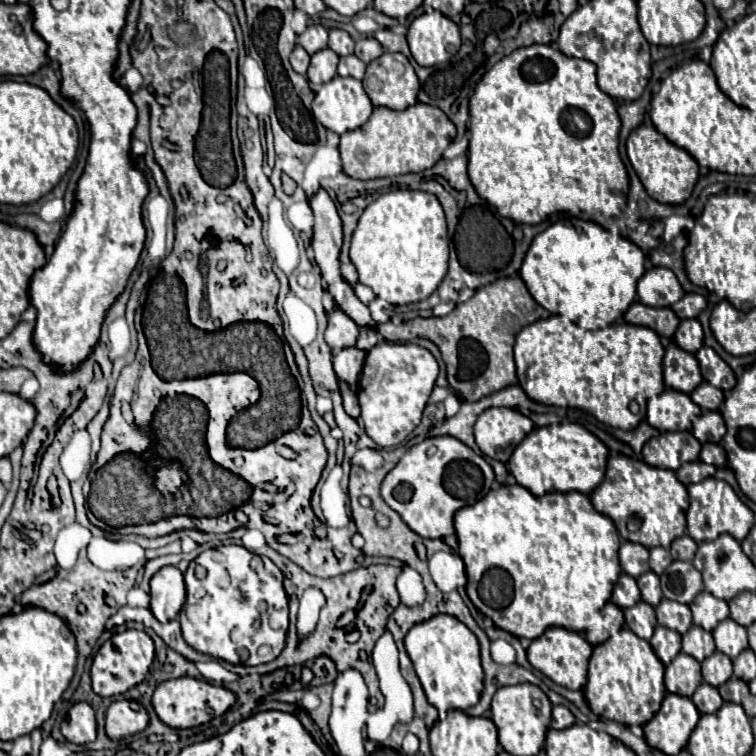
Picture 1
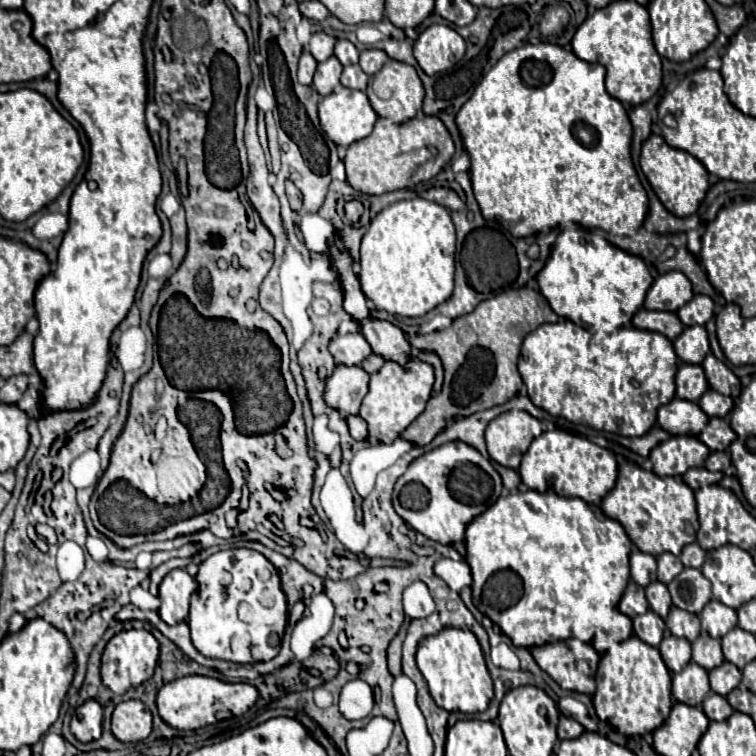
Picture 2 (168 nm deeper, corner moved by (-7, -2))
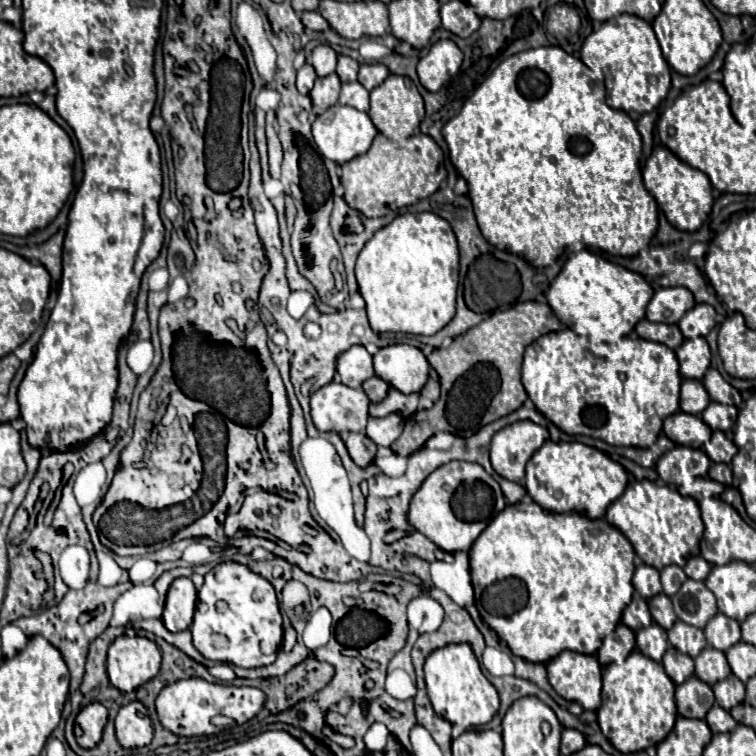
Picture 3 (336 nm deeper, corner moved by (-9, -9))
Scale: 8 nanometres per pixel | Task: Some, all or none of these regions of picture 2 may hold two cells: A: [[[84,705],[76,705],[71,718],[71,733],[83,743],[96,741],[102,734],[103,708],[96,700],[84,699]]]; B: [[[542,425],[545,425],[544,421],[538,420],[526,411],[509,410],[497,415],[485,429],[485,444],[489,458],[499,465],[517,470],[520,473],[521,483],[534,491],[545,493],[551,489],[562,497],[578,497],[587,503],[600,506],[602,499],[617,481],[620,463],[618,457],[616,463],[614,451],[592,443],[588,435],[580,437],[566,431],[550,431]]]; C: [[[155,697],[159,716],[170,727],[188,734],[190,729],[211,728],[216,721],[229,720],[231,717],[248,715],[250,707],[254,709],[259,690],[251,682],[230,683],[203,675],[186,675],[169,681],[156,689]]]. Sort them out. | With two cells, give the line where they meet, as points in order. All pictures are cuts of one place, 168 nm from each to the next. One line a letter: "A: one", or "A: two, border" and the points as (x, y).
A: one
B: two, border (546, 430), (525, 450), (517, 470)
C: one

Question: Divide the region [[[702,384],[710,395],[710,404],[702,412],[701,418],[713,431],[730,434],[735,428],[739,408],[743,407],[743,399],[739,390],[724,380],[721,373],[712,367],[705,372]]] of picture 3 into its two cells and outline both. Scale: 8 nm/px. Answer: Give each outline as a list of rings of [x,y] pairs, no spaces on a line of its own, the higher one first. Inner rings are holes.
[[[709,367],[702,379],[702,384],[710,395],[711,401],[734,405],[737,408],[743,407],[744,401],[739,394],[739,390],[734,389],[728,381],[724,380],[717,369]]]
[[[710,401],[708,407],[702,412],[701,418],[713,431],[720,430],[730,434],[735,428],[738,414],[739,408],[734,405]]]

